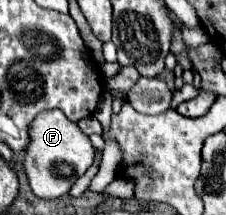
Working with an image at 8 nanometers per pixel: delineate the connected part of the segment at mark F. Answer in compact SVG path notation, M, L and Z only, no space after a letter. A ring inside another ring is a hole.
M47 110L41 112L33 122L31 122L31 144L27 146L27 154L23 160L23 170L25 176L29 180L31 190L35 192L35 196L39 198L61 198L69 192L69 188L73 186L73 182L85 174L85 170L93 164L95 158L95 150L89 142L89 136L85 136L79 126L75 122L71 122L63 112L59 110ZM59 162L65 162L71 166L73 174L71 178L61 178L55 174L55 168Z

